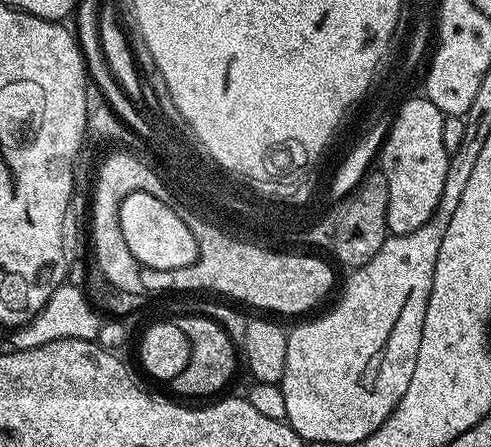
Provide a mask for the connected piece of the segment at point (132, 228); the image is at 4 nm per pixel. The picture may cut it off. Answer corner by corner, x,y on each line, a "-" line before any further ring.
139,190
133,192
133,196
128,196
121,202
119,209
122,211
125,240
131,245
134,258
145,268
157,269
186,267
196,260
197,244
194,234
178,214
156,197

